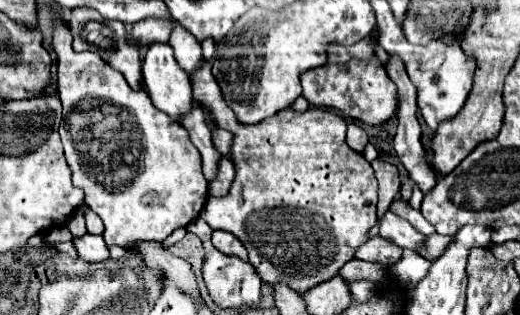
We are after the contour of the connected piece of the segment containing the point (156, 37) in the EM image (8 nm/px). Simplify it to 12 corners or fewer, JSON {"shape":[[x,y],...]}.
{"shape":[[147,17],[131,27],[139,47],[167,43],[175,21]]}

